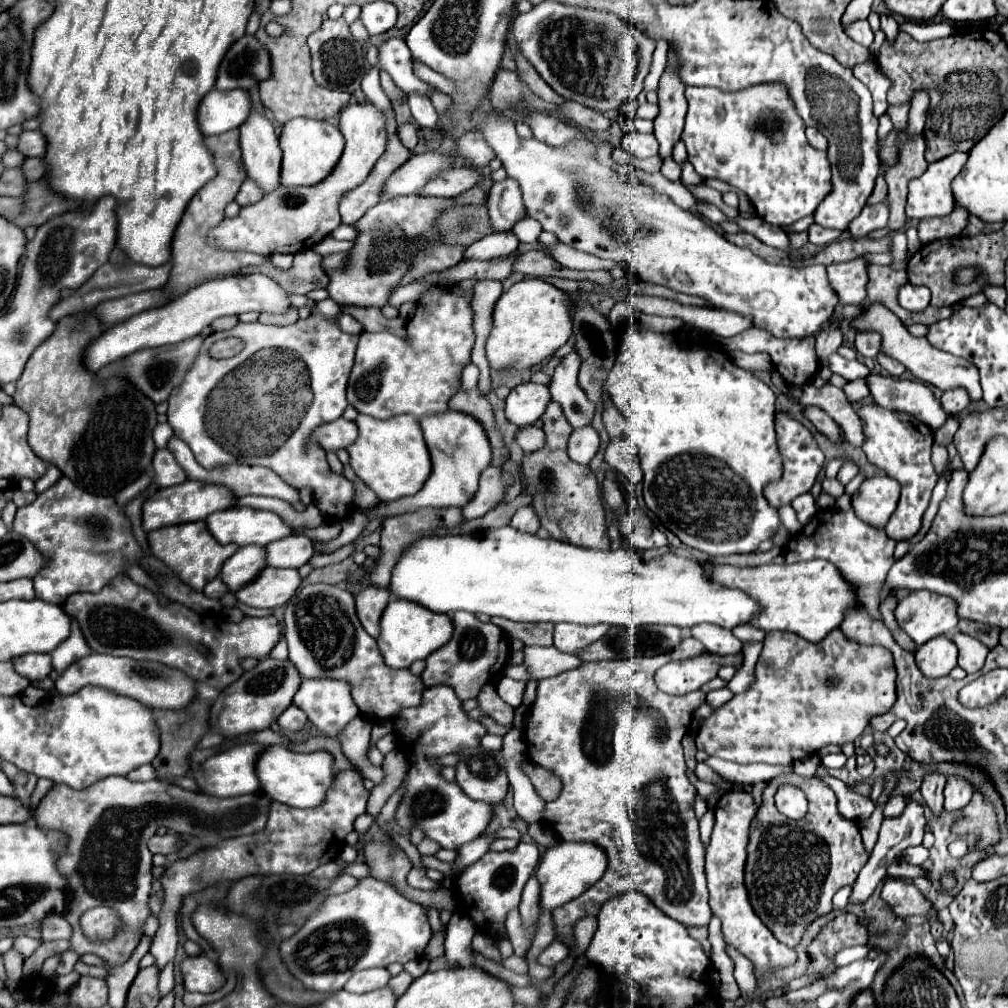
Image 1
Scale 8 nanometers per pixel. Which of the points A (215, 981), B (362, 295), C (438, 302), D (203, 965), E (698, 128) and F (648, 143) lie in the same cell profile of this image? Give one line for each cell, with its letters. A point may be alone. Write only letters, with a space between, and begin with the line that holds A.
A D
B
C
E
F

